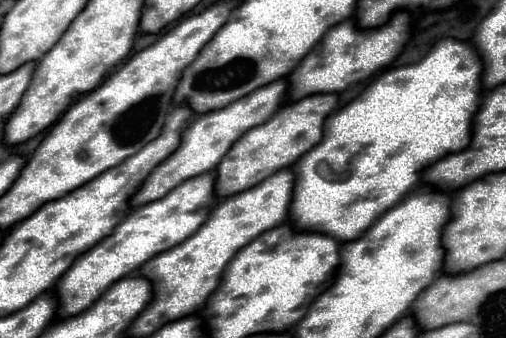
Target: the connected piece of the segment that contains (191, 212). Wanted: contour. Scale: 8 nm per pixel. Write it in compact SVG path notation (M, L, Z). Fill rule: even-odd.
M213 171L197 175L177 185L165 197L135 207L109 237L93 247L93 251L79 255L77 263L73 263L73 267L69 267L69 271L65 271L65 275L55 285L55 293L61 303L59 317L71 317L85 311L115 281L135 273L143 263L153 259L153 255L159 255L161 251L167 251L169 247L175 247L193 235L207 221L209 211L219 201L215 195L215 179L217 175Z

